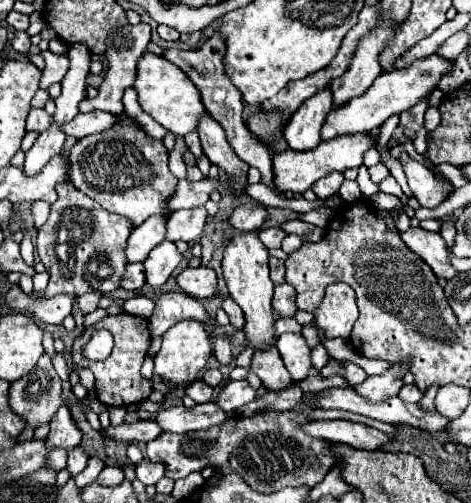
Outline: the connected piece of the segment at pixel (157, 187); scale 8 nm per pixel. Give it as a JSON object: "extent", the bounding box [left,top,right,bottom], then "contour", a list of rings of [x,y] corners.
{"extent":[68,112,178,226],"contour":[[[126,112],[116,118],[118,122],[112,128],[78,140],[72,146],[68,156],[68,176],[72,184],[100,202],[108,212],[126,216],[134,226],[140,226],[152,214],[168,216],[166,202],[178,178],[168,170],[168,150],[164,142],[160,138],[150,138],[134,118],[126,116]]]}

